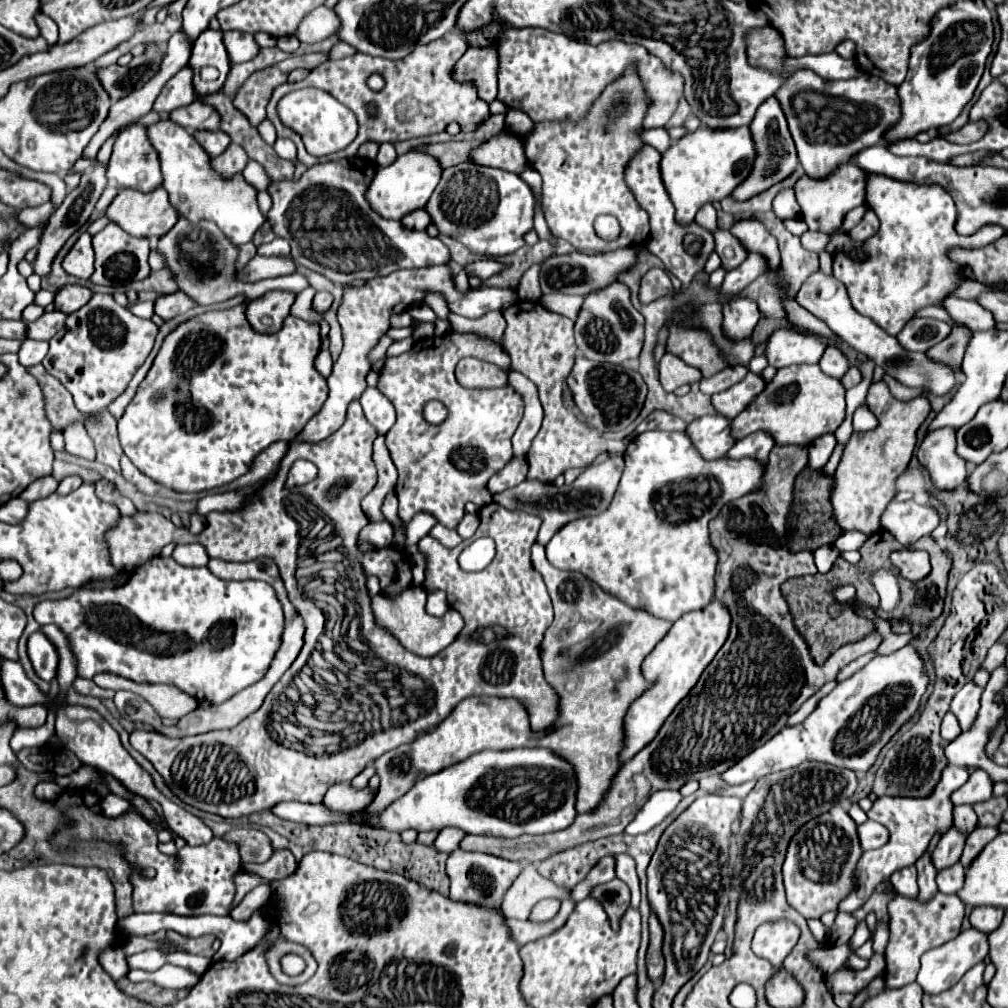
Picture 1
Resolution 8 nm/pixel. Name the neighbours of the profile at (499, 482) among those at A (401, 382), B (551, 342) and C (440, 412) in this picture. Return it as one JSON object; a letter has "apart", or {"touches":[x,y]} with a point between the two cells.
{"A":{"touches":[493,475]},"B":{"touches":[528,467]},"C":"apart"}

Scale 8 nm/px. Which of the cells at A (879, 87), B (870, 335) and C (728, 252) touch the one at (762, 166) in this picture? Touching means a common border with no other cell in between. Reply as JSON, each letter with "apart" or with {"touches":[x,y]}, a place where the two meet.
{"A":{"touches":[788,127]},"B":"apart","C":"apart"}

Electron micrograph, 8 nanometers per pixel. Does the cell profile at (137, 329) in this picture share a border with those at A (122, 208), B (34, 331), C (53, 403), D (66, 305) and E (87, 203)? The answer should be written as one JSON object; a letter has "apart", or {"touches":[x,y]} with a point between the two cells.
{"A":"apart","B":{"touches":[61,329]},"C":{"touches":[66,389]},"D":{"touches":[83,305]},"E":"apart"}

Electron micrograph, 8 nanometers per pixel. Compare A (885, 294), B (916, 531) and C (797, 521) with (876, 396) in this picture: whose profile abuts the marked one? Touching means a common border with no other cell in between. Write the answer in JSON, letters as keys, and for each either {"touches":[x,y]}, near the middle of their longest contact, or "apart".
{"A":"apart","B":{"touches":[883,513]},"C":{"touches":[831,505]}}

